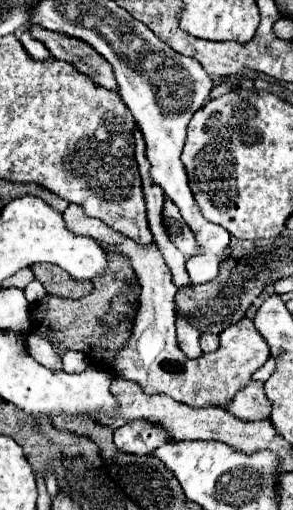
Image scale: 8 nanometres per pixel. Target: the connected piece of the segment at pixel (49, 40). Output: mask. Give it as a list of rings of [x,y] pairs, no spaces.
[[[32,27],[30,33],[38,37],[56,59],[78,65],[78,71],[82,71],[84,75],[88,75],[88,79],[94,79],[106,89],[118,89],[110,63],[106,63],[106,59],[102,59],[102,55],[98,55],[88,43],[64,35],[54,35],[52,31],[42,31],[42,27]]]

